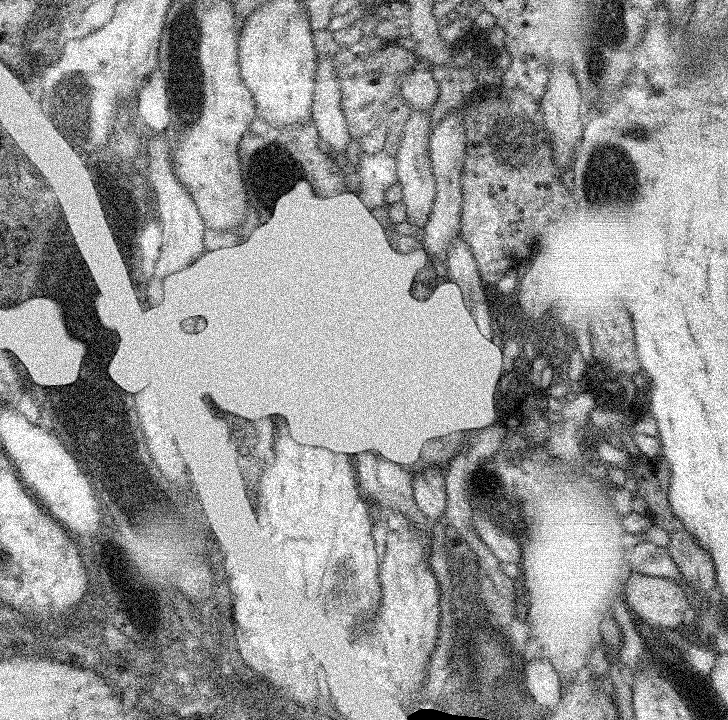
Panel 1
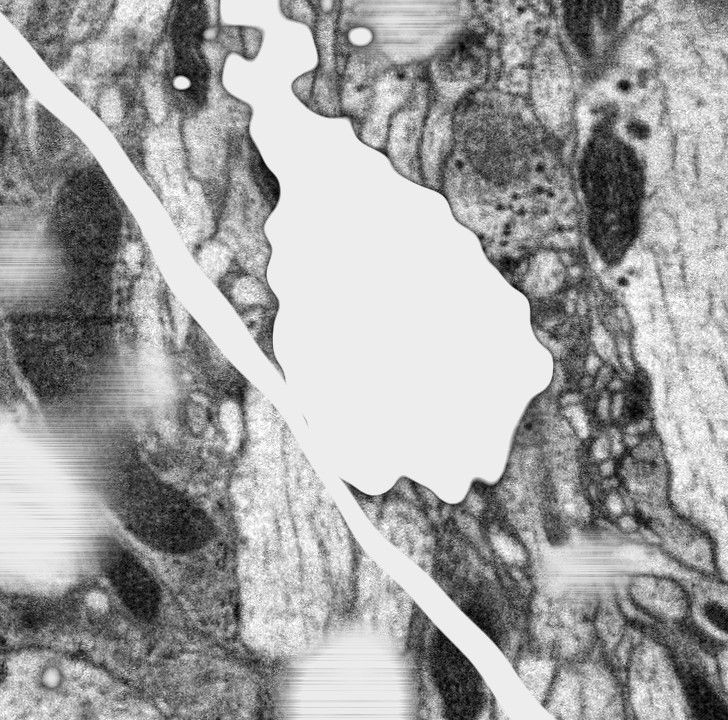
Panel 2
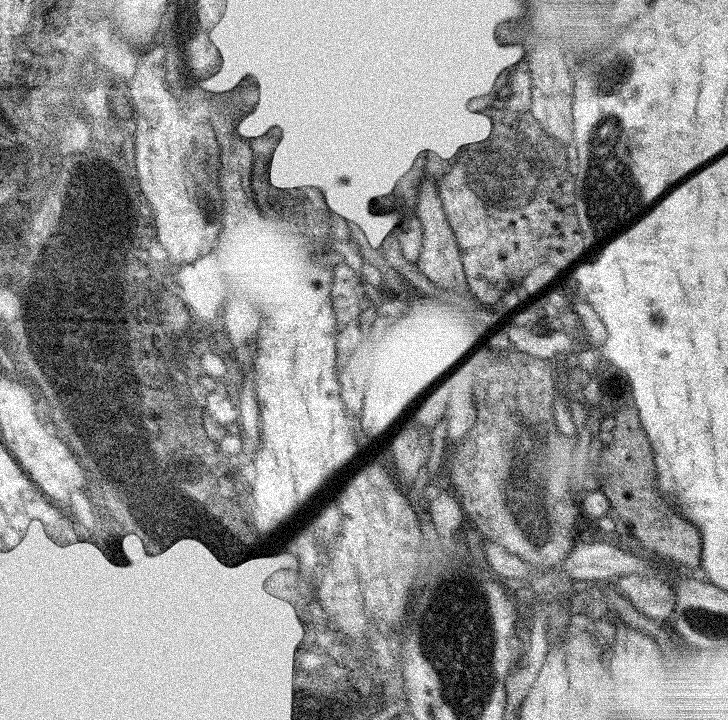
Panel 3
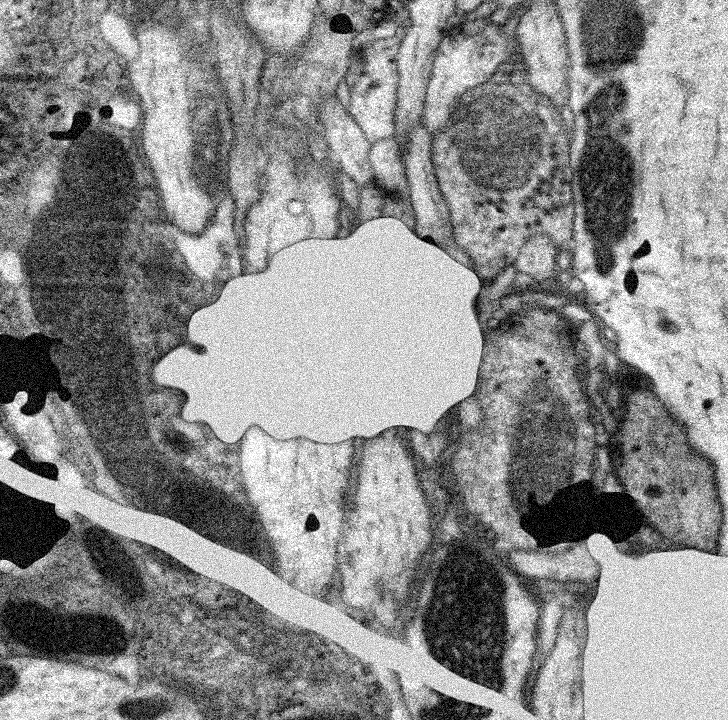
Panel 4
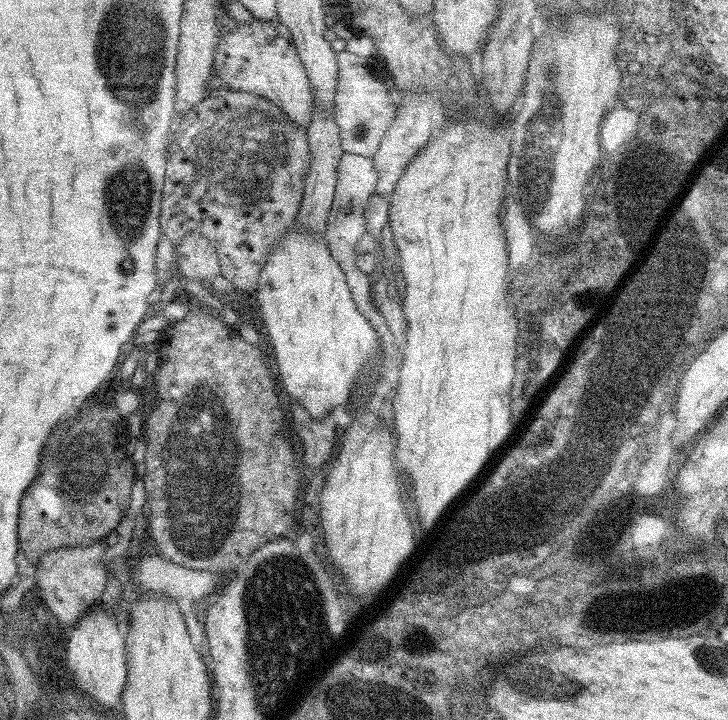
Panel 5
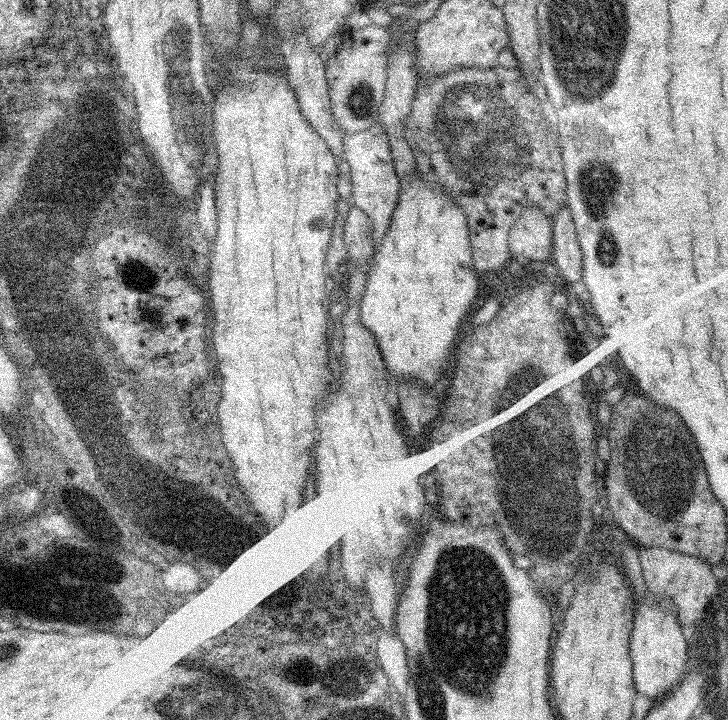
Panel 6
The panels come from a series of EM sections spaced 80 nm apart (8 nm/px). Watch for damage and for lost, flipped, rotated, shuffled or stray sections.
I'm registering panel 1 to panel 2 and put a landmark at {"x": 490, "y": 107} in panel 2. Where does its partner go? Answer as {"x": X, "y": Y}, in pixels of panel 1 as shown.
{"x": 504, "y": 100}

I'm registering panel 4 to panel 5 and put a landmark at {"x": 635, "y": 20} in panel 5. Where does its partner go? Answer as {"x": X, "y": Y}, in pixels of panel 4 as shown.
{"x": 108, "y": 2}

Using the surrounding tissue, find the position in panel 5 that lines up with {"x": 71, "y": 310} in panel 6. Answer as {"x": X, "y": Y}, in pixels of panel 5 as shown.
{"x": 632, "y": 313}

